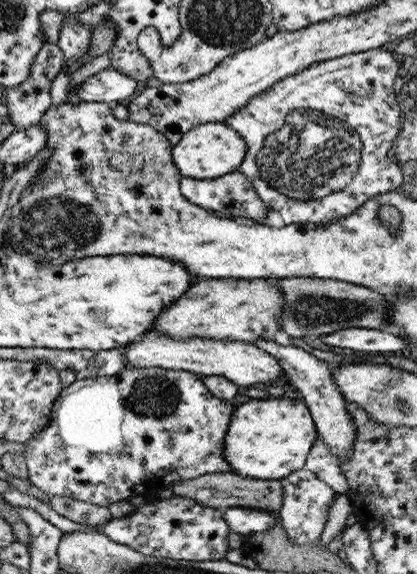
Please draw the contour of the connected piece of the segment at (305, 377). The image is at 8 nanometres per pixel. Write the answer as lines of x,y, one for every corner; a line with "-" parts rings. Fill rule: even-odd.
273,339
258,340
255,343
267,354
273,355
273,358
277,360
286,373
289,382
301,392
312,416
318,436
331,448
331,454
334,454
338,460
348,459
352,453
356,428
346,409
344,396
337,389
337,386
333,384
333,378
331,378
333,369
330,364
319,360
315,355
293,344
283,346

